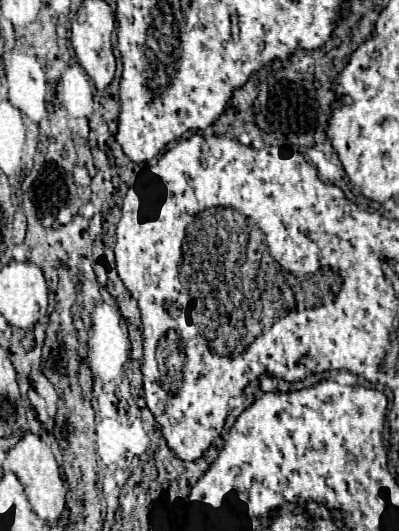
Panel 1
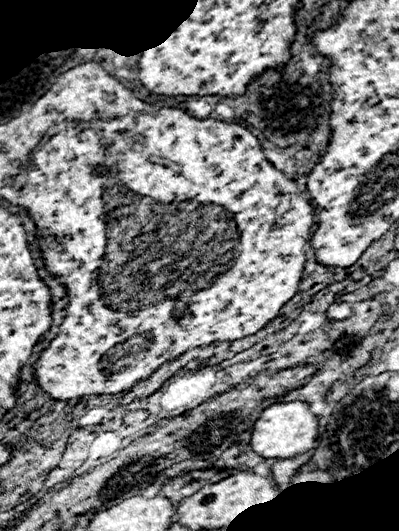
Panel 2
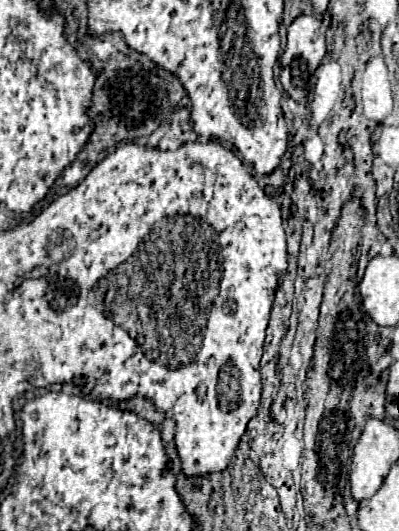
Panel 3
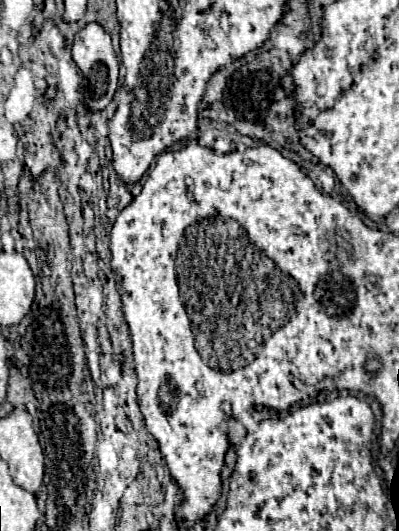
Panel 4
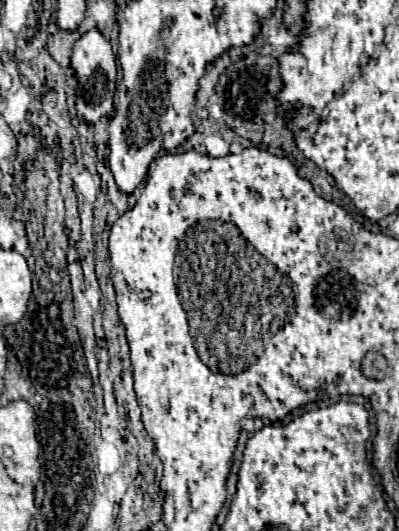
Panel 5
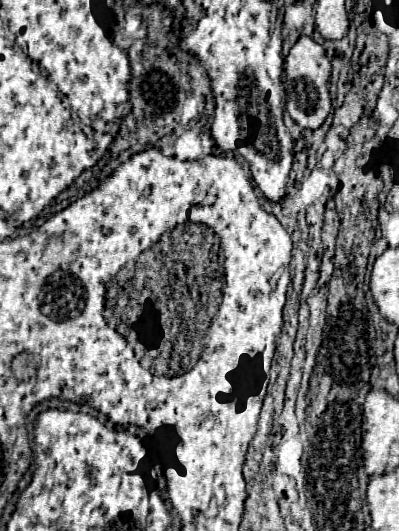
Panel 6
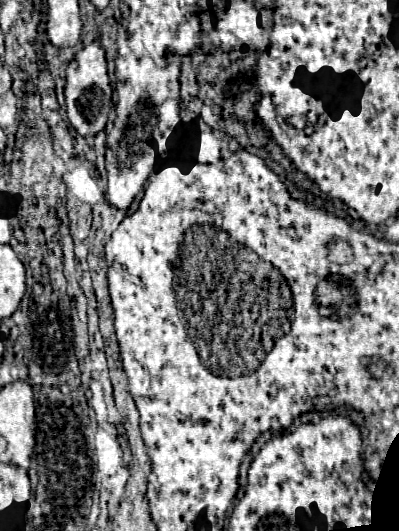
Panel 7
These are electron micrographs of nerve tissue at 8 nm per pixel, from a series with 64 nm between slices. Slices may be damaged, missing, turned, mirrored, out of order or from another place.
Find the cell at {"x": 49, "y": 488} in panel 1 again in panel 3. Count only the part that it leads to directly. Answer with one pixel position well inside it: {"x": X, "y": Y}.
{"x": 379, "y": 446}

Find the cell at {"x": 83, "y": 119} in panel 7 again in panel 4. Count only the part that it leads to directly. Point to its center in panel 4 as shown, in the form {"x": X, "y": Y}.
{"x": 94, "y": 55}

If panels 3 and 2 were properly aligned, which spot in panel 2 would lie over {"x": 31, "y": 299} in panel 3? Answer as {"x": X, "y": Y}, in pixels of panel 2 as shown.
{"x": 74, "y": 148}

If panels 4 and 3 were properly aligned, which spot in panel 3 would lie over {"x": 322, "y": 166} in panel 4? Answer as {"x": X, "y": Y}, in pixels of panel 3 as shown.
{"x": 76, "y": 166}

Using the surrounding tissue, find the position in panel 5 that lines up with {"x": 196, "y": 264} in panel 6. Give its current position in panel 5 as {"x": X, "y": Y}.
{"x": 202, "y": 264}

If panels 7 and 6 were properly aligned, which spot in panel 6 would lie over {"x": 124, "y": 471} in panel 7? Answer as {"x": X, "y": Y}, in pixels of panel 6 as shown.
{"x": 274, "y": 471}

